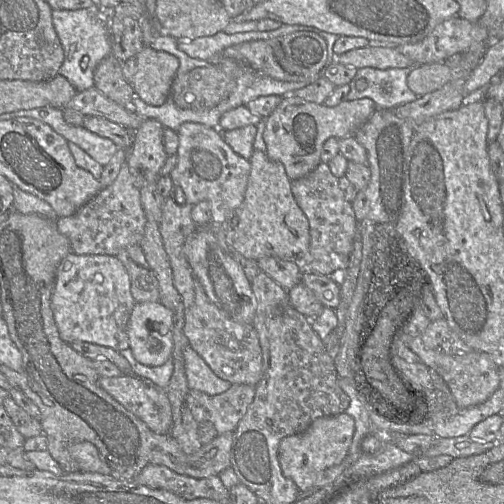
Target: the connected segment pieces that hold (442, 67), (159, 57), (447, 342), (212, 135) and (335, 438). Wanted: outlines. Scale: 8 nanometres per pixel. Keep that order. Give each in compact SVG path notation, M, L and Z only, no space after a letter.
M444 63L417 65L407 76L407 85L418 97L440 89L451 79L450 66Z
M145 46L136 59L136 72L131 82L136 96L151 106L163 105L170 96L179 68L178 58Z
M441 318L431 321L419 336L409 336L399 330L397 339L417 354L422 363L430 370L436 371L448 385L458 408L469 408L488 400L499 387L499 367L484 352L468 346Z
M186 122L180 126L177 134L179 138L177 164L169 174L174 187L183 190L185 201L190 205L201 201L209 203L213 219L211 225L224 224L244 199L251 171L250 161L234 152L223 140L218 128Z
M343 412L319 417L302 433L282 438L278 446L278 460L283 475L291 479L301 492L310 489L322 472L346 458L354 432L353 417Z

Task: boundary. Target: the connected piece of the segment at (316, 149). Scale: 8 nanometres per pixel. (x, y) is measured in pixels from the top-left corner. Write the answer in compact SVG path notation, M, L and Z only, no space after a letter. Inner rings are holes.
M284 95L281 103L266 119L266 128L263 139L266 143L266 154L269 159L284 165L287 176L291 181L302 178L313 171L321 163L323 145L327 139L337 139L354 136L356 130L363 125L377 110L377 106L370 98L345 100L334 107L325 104L316 104L303 100L294 95Z

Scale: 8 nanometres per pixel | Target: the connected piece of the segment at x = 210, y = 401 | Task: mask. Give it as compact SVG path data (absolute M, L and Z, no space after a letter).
M232 384L229 389L216 395L209 395L198 390L190 389L187 396L187 404L194 419L198 423L204 421L212 422L217 434L234 432L239 421L245 415L248 406L252 403L255 390L255 386L248 384Z

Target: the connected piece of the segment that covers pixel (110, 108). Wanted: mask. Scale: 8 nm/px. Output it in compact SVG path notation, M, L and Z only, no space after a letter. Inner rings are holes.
M94 86L82 92L77 92L68 102L66 108L79 111L85 116L105 118L123 126L131 132L136 131L143 120L134 111L130 111L126 107L107 98Z

